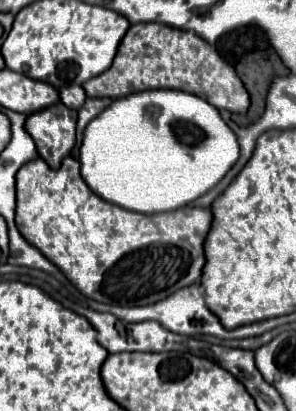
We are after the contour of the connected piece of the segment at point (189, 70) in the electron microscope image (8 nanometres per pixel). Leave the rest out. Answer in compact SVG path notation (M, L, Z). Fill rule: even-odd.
M156 22L130 26L118 46L118 54L112 66L104 74L84 84L86 94L92 98L124 98L128 94L154 88L188 90L218 110L246 112L250 106L250 96L236 70L218 54L214 46L190 30L180 30Z

